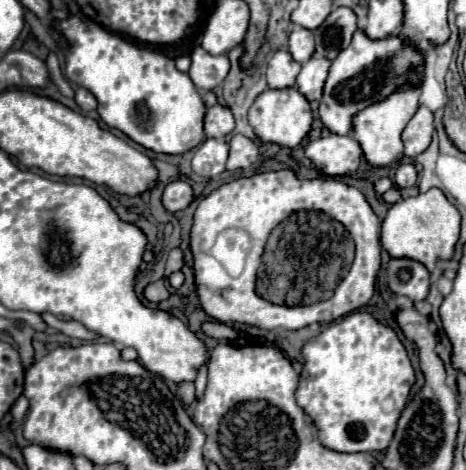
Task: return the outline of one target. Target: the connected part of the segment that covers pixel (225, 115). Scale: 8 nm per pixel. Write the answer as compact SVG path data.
M212 106L204 116L204 132L208 138L224 138L234 130L234 116L226 106Z

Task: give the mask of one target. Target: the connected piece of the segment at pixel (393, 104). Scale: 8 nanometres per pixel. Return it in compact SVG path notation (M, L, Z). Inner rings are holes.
M402 84L400 88L396 88L396 92L392 92L392 96L386 96L380 104L370 104L368 108L356 112L356 116L352 118L352 136L362 146L364 156L372 166L390 166L398 158L402 158L404 146L400 134L404 130L404 124L408 124L408 120L416 114L416 108L420 106L420 92L422 86Z

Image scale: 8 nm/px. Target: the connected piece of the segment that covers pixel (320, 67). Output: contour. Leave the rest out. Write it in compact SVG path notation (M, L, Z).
M310 58L302 64L300 76L296 78L296 88L302 92L310 102L322 98L322 88L328 76L330 60L328 58Z

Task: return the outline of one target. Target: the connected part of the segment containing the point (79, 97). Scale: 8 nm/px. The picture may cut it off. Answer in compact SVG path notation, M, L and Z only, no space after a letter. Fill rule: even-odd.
M76 88L76 96L74 96L74 100L76 100L76 104L78 104L84 112L96 110L96 106L98 106L96 98L94 98L86 88Z

